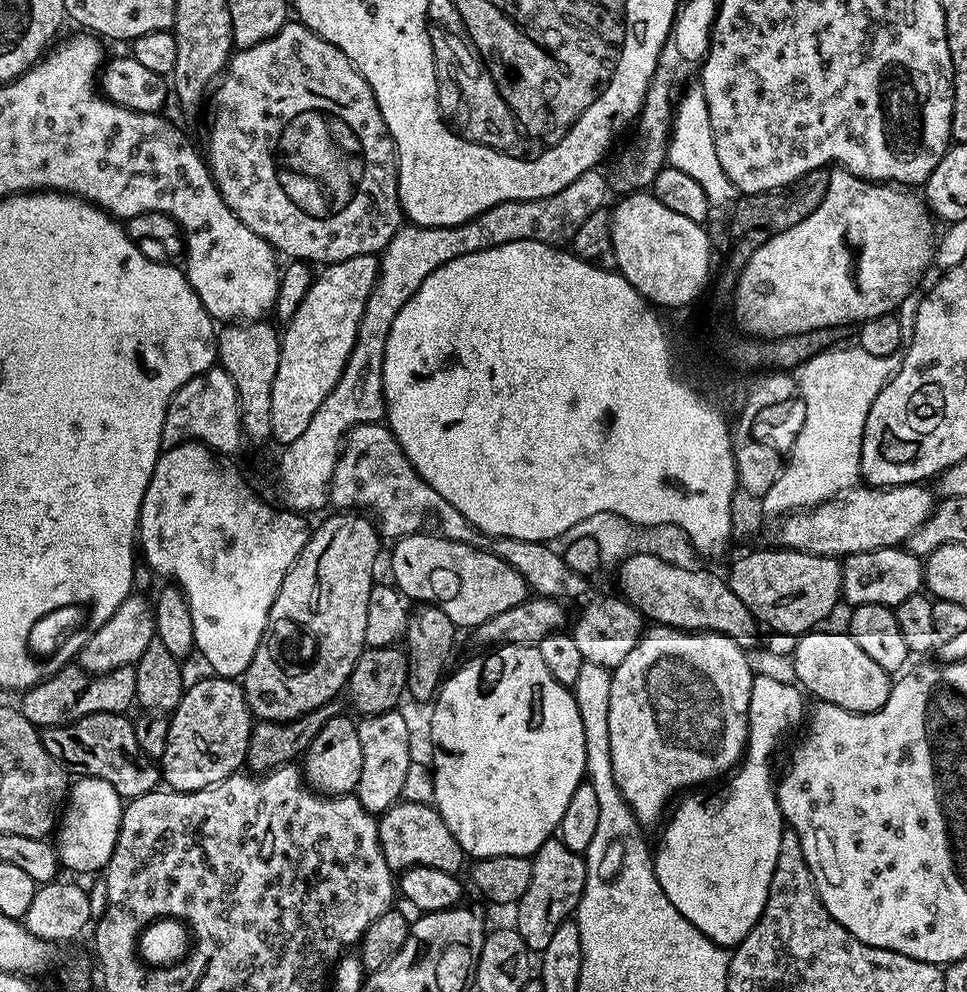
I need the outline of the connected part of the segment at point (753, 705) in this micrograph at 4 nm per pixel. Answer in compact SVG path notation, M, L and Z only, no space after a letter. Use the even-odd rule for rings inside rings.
M753 675L748 711L748 746L744 749L743 760L729 775L725 781L726 788L718 797L708 798L699 792L687 793L682 798L685 799L673 807L675 810L660 841L654 844L652 869L663 893L687 921L720 947L735 948L744 940L757 924L769 897L770 881L774 876L775 863L778 862L779 843L784 831L783 816L774 787L774 772L772 776L772 755L780 739L796 727L797 731L806 716L805 697L801 689L792 684L776 676Z

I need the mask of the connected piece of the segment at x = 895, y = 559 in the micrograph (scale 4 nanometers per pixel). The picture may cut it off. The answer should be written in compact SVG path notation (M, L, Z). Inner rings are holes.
M897 546L894 548L879 548L878 550L870 550L869 552L853 552L851 556L845 556L842 560L842 596L845 601L849 600L849 605L857 604L881 604L890 609L895 609L898 602L902 602L905 598L910 598L910 594L921 591L924 588L924 566L921 557L915 556L908 551L907 547Z

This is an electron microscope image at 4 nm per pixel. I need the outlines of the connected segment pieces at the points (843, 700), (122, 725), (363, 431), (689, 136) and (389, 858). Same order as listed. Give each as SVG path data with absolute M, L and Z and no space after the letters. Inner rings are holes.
M824 630L804 633L797 639L796 649L792 651L790 663L796 671L799 687L809 697L816 696L812 698L817 701L842 706L851 712L873 712L882 707L893 686L890 674L862 651L847 631L820 631Z
M99 712L78 718L63 728L46 728L42 732L44 745L50 758L57 760L73 777L102 778L122 798L141 796L161 783L162 773L157 761L140 751L138 738L134 738L134 723L128 718L119 712Z
M380 422L358 424L345 436L342 451L332 475L328 498L333 505L336 503L335 507L340 510L363 510L368 514L376 512L376 516L374 515L376 531L381 537L388 539L389 536L389 541L392 542L404 536L413 536L416 532L424 532L427 524L432 524L436 520L435 531L445 540L470 544L473 548L482 549L487 549L490 544L489 537L479 532L470 522L466 522L466 518L458 514L458 510L454 510L454 506L450 506L450 502L446 502L446 498L442 498L442 494L434 490L434 486L430 486L416 473L414 466L406 458L402 446L394 438L394 434Z
M698 86L687 88L679 93L674 104L667 163L682 170L682 174L690 174L690 178L694 178L694 182L698 182L698 186L706 190L709 205L731 205L738 193L734 182L730 182L730 177L726 175L726 170L722 170L722 162L718 162L718 150L714 150L714 134L710 126L710 110L706 106L706 94Z
M412 801L397 802L379 817L380 845L386 862L394 870L426 866L443 872L459 873L466 863L463 850L458 846L454 834L442 822L431 803L415 804Z

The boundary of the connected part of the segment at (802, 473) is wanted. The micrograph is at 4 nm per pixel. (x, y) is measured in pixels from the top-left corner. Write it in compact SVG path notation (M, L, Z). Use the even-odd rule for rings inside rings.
M837 346L830 352L811 357L798 368L798 396L805 402L806 418L797 441L787 453L783 472L762 498L765 513L769 517L780 518L793 510L811 510L816 505L834 498L839 492L857 487L861 479L860 455L866 414L874 398L878 398L884 385L892 379L892 374L898 367L898 360L896 356L866 354L866 350L859 346L848 347L850 346Z

